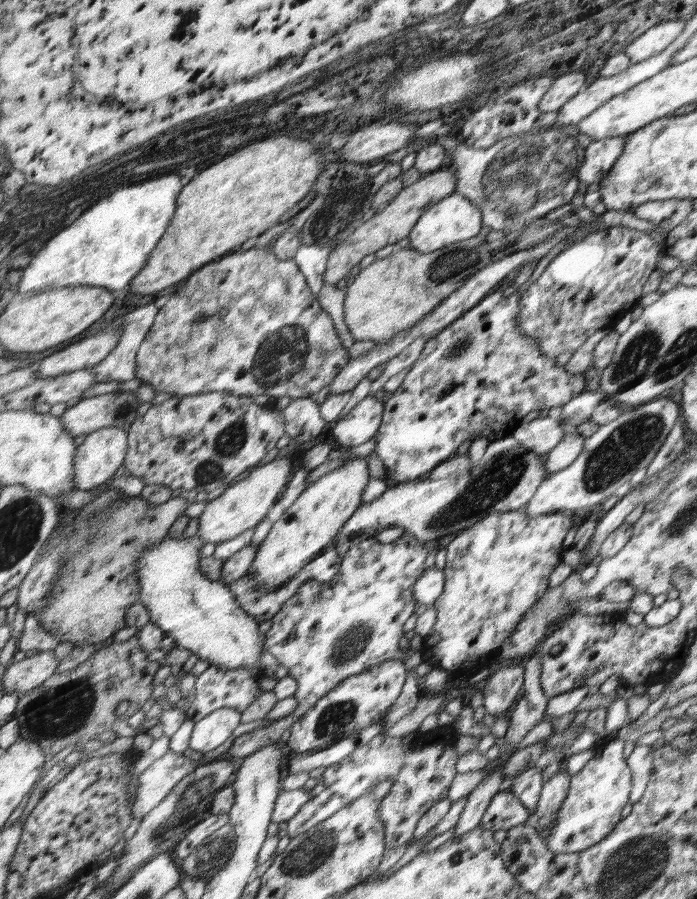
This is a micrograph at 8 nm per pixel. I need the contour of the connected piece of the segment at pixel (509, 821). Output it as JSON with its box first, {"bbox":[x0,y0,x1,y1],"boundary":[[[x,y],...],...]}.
{"bbox":[479,792,533,830],"boundary":[[[500,792],[492,797],[492,801],[479,822],[482,828],[488,830],[508,830],[520,824],[533,821],[530,811],[512,794],[512,792]]]}

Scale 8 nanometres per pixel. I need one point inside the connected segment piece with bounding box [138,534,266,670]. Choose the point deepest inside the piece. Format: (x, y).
(205, 616)

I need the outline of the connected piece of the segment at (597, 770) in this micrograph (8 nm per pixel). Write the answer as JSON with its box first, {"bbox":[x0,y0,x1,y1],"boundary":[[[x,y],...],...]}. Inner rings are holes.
{"bbox":[545,738,634,854],"boundary":[[[616,738],[603,750],[595,749],[593,760],[571,776],[570,788],[558,810],[552,834],[545,840],[546,848],[551,852],[578,854],[606,839],[622,821],[622,810],[626,810],[624,806],[628,804],[628,794],[631,794],[630,786],[634,786],[634,778],[630,778],[630,768],[622,754],[624,744],[622,738]]]}

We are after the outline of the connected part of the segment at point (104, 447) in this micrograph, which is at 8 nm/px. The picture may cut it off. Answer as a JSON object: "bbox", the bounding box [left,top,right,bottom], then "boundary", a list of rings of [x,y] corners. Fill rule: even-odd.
{"bbox":[76,427,131,490],"boundary":[[[102,427],[87,435],[76,456],[76,485],[92,490],[116,476],[125,465],[131,450],[130,431],[118,427]]]}

